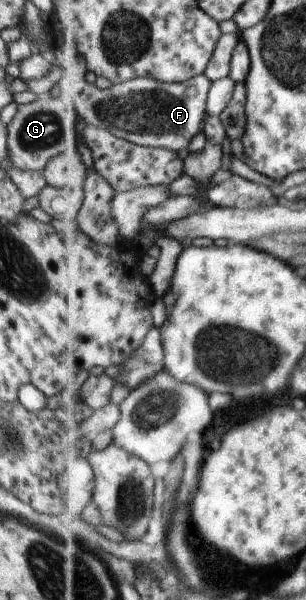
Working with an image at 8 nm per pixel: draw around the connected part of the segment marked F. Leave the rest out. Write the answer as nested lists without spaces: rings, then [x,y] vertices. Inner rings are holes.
[[[208,75],[197,76],[196,78],[193,78],[192,81],[185,83],[167,83],[159,82],[159,80],[155,80],[155,78],[137,78],[133,81],[125,82],[123,84],[115,84],[115,86],[113,86],[113,88],[109,88],[109,90],[103,90],[93,84],[87,84],[87,86],[85,86],[85,90],[81,92],[79,100],[75,100],[75,104],[78,109],[78,114],[82,119],[82,124],[85,126],[90,125],[99,126],[100,128],[107,128],[108,130],[111,130],[113,134],[119,135],[120,138],[129,140],[131,143],[143,145],[145,147],[165,148],[167,150],[173,150],[173,152],[177,152],[177,154],[179,154],[183,148],[188,148],[189,144],[191,144],[191,140],[193,140],[193,138],[195,138],[195,136],[201,132],[201,126],[204,126],[203,131],[205,134],[205,122],[210,115],[208,112],[208,102],[213,84],[214,81],[209,78]]]

